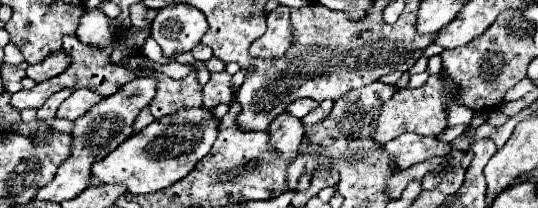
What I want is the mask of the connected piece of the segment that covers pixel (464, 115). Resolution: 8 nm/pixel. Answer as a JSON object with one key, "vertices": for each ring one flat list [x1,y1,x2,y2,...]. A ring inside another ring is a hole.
{"vertices":[[451,104,451,108,447,108,447,114,449,114,447,124,449,124,451,128,453,128,453,126,459,126,459,124,471,126,473,112,471,112,469,108,461,108,461,104]]}

